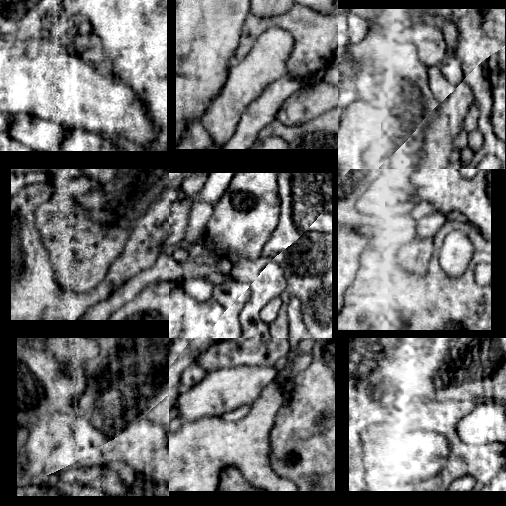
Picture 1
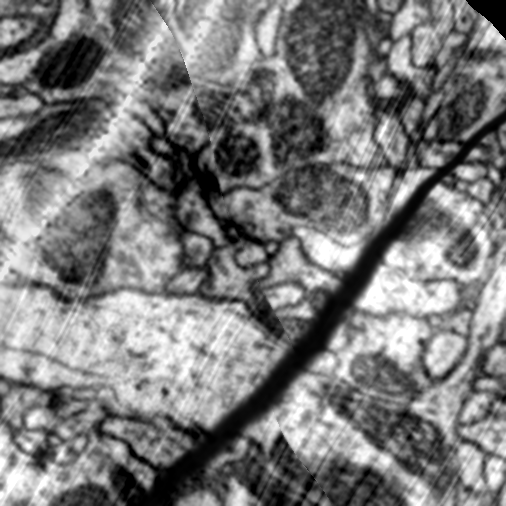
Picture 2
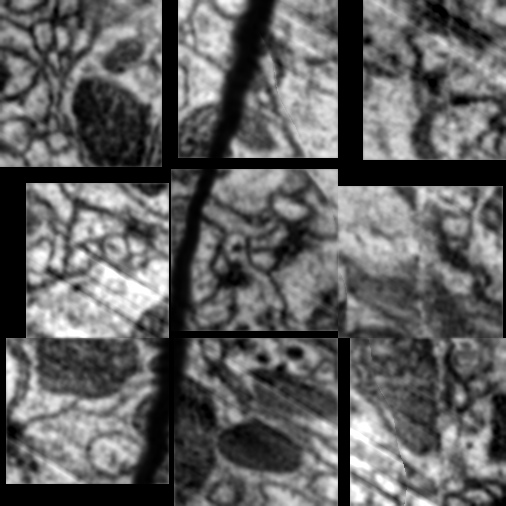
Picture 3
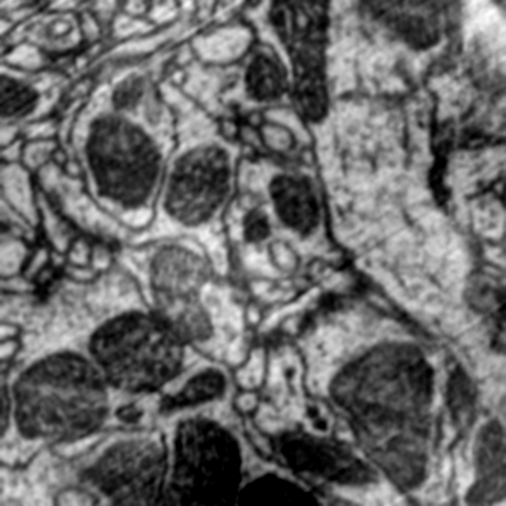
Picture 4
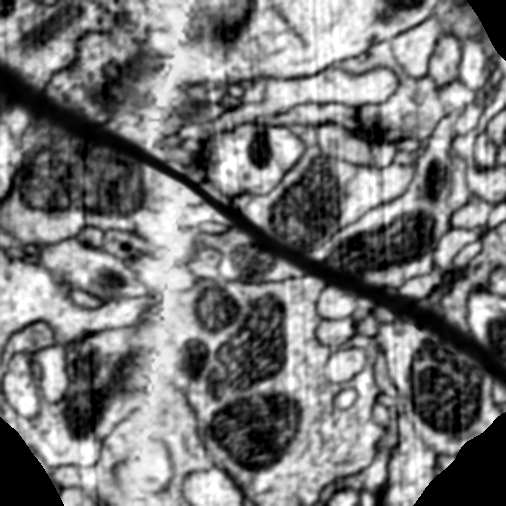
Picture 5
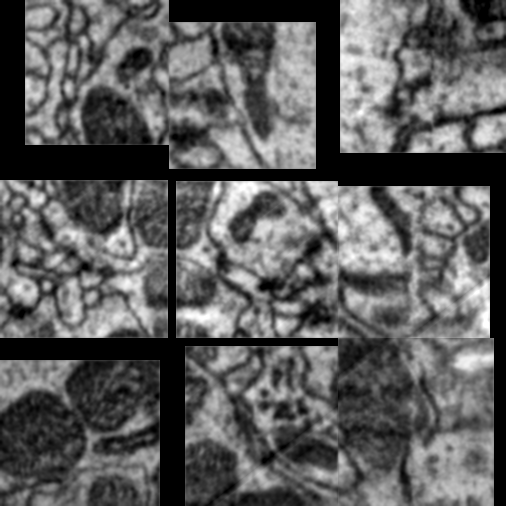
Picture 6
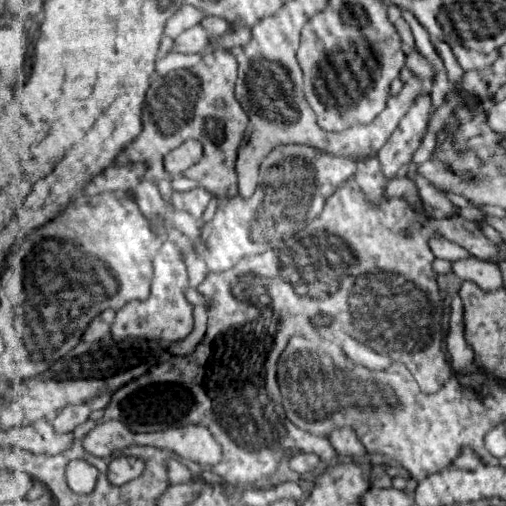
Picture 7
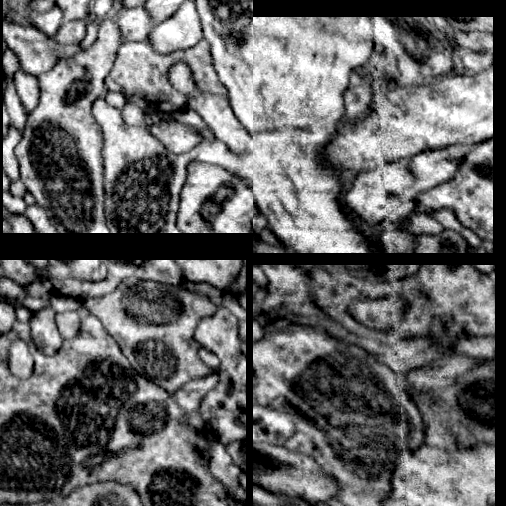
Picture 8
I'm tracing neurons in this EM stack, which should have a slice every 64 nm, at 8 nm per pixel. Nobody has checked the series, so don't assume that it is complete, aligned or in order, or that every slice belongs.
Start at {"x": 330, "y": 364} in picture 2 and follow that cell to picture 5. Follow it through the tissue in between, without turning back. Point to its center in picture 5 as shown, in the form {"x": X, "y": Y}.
{"x": 330, "y": 86}

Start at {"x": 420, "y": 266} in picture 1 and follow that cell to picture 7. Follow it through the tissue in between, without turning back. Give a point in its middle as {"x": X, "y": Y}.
{"x": 399, "y": 150}

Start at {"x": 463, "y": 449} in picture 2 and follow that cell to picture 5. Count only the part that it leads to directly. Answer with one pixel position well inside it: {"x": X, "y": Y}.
{"x": 444, "y": 65}

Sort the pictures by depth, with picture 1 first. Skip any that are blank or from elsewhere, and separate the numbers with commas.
1, 5, 8, 6, 3, 4, 7, 2

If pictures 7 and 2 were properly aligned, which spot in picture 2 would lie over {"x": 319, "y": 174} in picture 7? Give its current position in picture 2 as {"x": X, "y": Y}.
{"x": 365, "y": 195}

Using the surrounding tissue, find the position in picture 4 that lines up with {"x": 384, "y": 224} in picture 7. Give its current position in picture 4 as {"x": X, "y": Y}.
{"x": 75, "y": 307}

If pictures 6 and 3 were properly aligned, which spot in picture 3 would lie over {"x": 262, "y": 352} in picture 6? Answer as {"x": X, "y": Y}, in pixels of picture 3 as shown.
{"x": 229, "y": 284}

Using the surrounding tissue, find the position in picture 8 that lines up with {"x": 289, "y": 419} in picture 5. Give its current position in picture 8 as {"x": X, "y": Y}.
{"x": 16, "y": 430}

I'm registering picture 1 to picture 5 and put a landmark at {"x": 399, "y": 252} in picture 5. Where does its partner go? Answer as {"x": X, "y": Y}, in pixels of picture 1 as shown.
{"x": 410, "y": 125}

